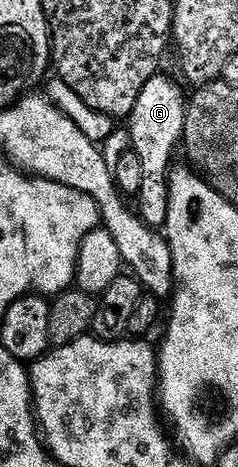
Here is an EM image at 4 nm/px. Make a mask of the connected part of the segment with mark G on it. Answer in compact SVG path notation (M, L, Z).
M163 73L157 74L146 82L145 88L141 89L141 94L137 97L137 102L127 119L129 139L131 141L129 145L142 165L141 189L135 199L135 202L139 205L139 207L137 206L137 214L142 222L152 229L161 229L166 226L169 172L173 163L171 157L175 145L177 147L182 140L187 104L186 96L184 95L183 97L180 87L165 77L165 75Z

